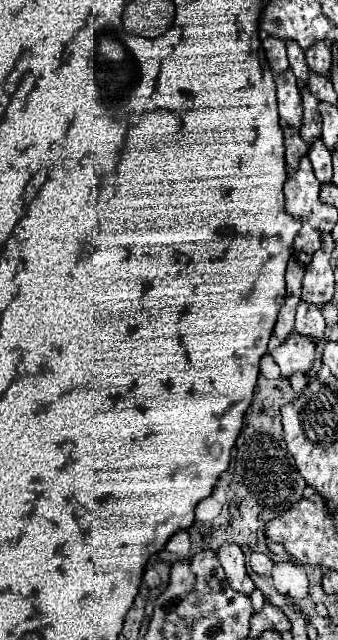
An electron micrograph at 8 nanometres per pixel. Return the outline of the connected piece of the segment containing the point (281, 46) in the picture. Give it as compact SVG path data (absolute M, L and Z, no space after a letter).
M267 35L263 39L263 49L265 49L267 61L269 61L269 65L271 65L271 69L275 73L283 73L289 67L287 55L285 55L285 43L283 41L279 41L277 37L269 37Z

